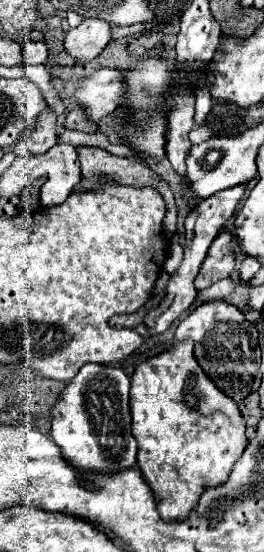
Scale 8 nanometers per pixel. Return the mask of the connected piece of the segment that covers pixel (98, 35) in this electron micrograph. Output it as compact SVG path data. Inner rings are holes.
M84 20L78 28L72 28L64 36L64 50L76 64L86 64L94 60L110 42L110 24L100 20Z

